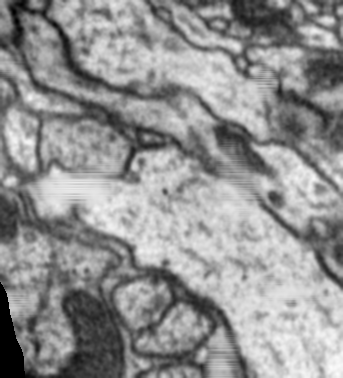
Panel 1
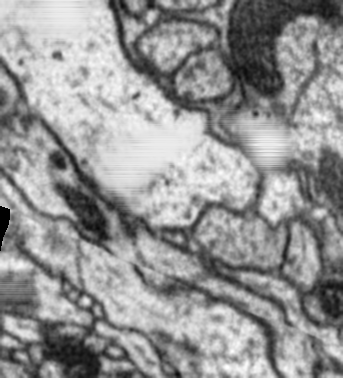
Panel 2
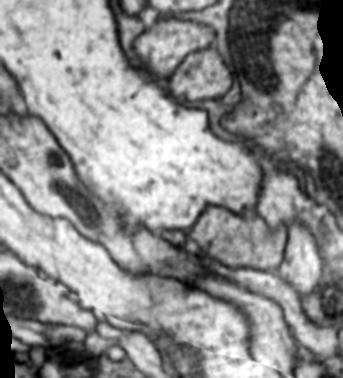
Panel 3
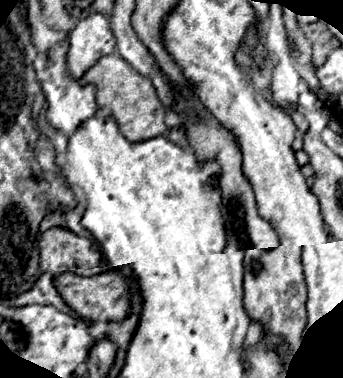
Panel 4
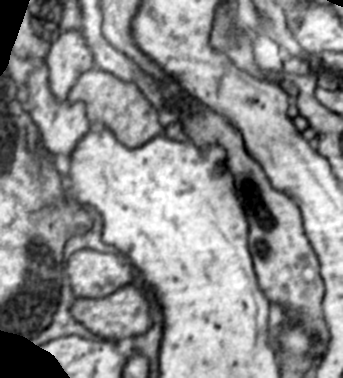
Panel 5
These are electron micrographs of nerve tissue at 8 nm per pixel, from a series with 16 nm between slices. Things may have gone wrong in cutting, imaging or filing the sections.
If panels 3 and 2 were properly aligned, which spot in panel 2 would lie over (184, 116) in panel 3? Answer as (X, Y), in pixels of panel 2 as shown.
(185, 117)

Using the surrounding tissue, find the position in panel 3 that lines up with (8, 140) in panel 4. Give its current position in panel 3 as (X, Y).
(313, 138)

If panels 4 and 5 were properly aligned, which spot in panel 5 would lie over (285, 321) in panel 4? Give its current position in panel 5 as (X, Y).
(303, 293)

